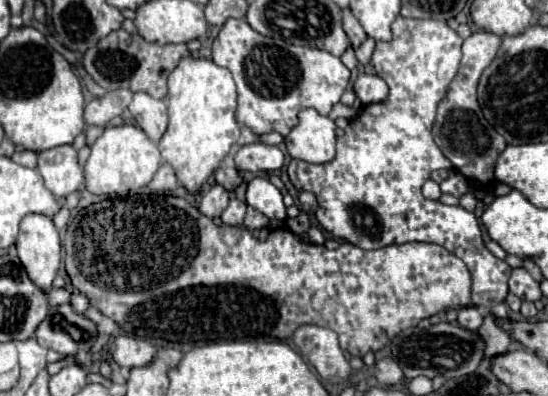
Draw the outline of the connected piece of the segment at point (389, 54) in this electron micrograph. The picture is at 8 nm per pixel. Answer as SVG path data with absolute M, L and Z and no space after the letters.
M397 17L391 25L393 39L383 43L379 41L373 53L373 67L377 75L389 85L389 99L385 103L365 105L359 115L351 119L343 135L337 139L337 155L333 161L323 165L311 165L305 161L293 159L287 167L289 179L297 189L315 193L319 209L317 221L331 235L345 239L361 249L381 249L387 245L401 245L411 241L429 241L445 247L449 253L455 253L465 261L471 273L471 303L475 307L491 309L497 303L503 303L509 289L507 281L511 267L487 251L477 217L463 207L449 207L441 201L429 201L421 195L423 183L429 179L431 171L451 169L449 159L441 153L431 137L433 119L437 113L437 103L445 97L445 87L453 81L459 61L461 61L461 43L463 39L445 23L435 19L405 19Z

